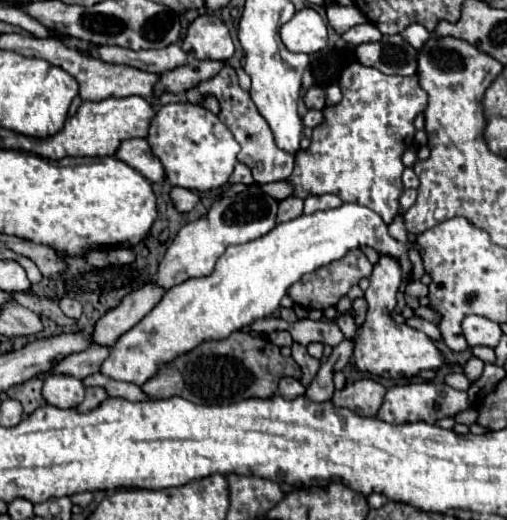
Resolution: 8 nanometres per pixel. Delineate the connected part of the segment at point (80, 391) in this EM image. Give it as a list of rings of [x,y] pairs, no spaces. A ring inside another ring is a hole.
[[[48,375],[44,379],[42,395],[48,405],[54,407],[76,407],[84,399],[84,385],[80,379],[66,375]]]

